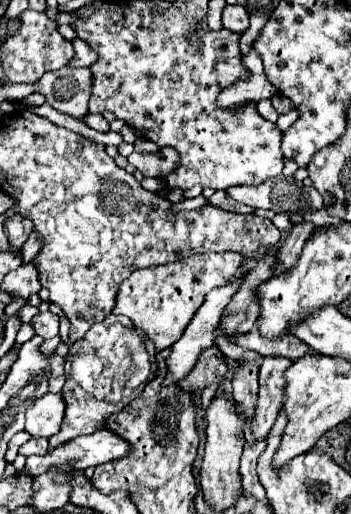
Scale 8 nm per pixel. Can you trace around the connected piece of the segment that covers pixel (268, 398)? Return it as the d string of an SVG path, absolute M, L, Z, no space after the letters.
M264 357L264 363L260 367L258 403L256 403L254 417L250 421L252 443L262 441L278 417L278 411L284 403L284 389L286 389L284 371L290 365L292 361L288 357Z

